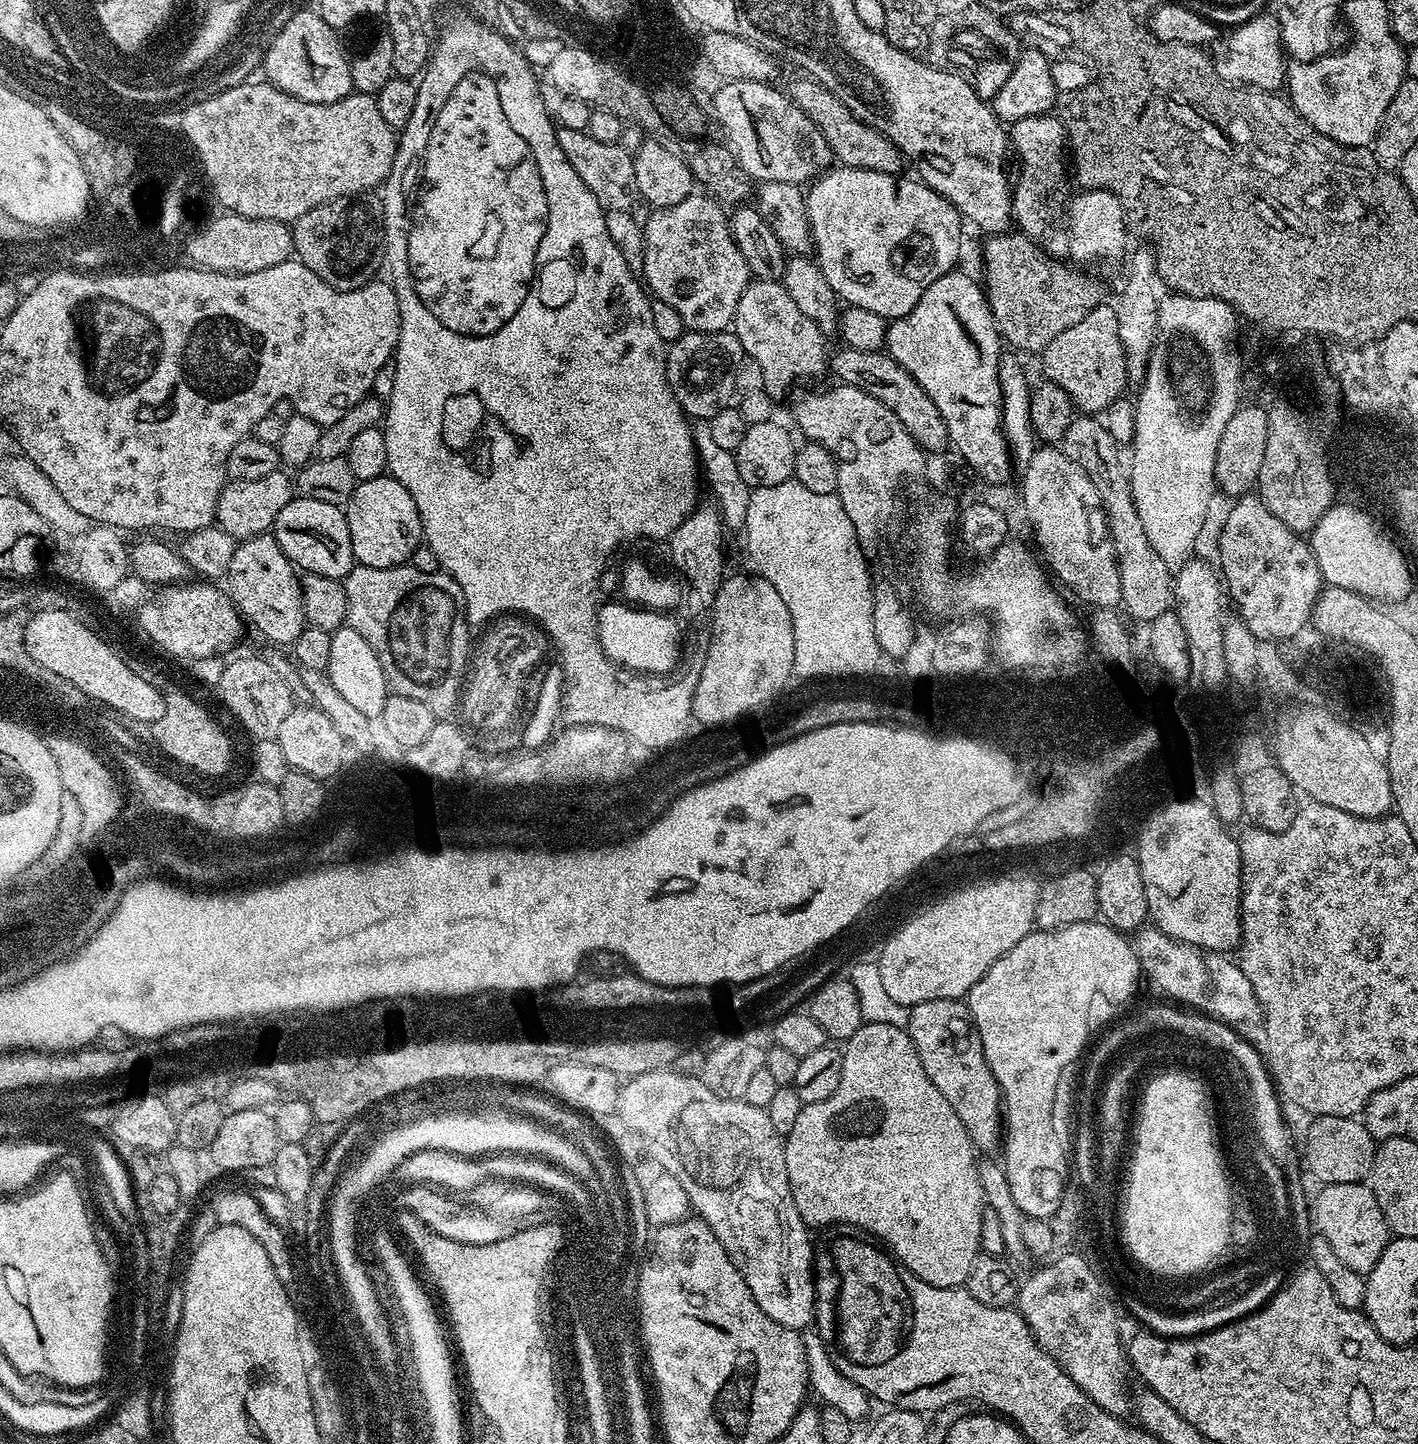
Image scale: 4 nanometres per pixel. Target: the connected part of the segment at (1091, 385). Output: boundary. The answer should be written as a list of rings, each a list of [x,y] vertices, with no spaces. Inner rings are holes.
[[[1101,302],[1094,310],[1090,310],[1083,318],[1082,322],[1074,322],[1054,342],[1045,346],[1042,359],[1044,359],[1044,376],[1053,380],[1066,394],[1072,397],[1073,405],[1084,414],[1100,414],[1107,410],[1110,405],[1125,395],[1124,387],[1129,387],[1127,376],[1126,358],[1124,357],[1124,347],[1120,341],[1120,327],[1116,317],[1116,309],[1111,303]]]

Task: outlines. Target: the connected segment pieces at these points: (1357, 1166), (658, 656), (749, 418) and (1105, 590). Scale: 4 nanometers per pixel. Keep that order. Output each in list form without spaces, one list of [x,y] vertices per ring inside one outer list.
[[[1317,1116],[1309,1119],[1308,1133],[1302,1136],[1302,1160],[1310,1176],[1317,1180],[1317,1185],[1337,1184],[1338,1182],[1354,1182],[1355,1184],[1367,1181],[1371,1174],[1372,1163],[1378,1147],[1377,1141],[1366,1130],[1363,1119],[1352,1116]]]
[[[612,602],[597,609],[596,629],[603,652],[610,661],[620,665],[648,672],[662,674],[670,671],[682,656],[682,640],[680,644],[680,628],[670,618],[671,615],[661,611],[651,611],[624,602]]]
[[[753,279],[738,300],[731,327],[744,348],[745,357],[762,366],[765,378],[764,390],[739,397],[740,413],[749,425],[773,419],[772,396],[780,400],[799,380],[812,380],[829,371],[830,352],[824,349],[825,333],[798,310],[798,302],[786,294],[779,280]]]
[[[1041,445],[1031,455],[1027,470],[1022,477],[1022,502],[1026,516],[1032,526],[1036,542],[1046,560],[1045,565],[1056,574],[1057,578],[1070,589],[1075,596],[1086,604],[1094,604],[1100,610],[1113,609],[1122,601],[1120,576],[1114,551],[1102,550],[1098,544],[1100,538],[1093,530],[1103,527],[1106,513],[1102,507],[1099,490],[1086,475],[1080,464],[1074,463],[1061,447]]]

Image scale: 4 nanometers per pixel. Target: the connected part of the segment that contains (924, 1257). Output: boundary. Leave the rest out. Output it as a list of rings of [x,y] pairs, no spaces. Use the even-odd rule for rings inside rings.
[[[864,1022],[852,1037],[843,1041],[842,1082],[834,1089],[834,1094],[822,1102],[814,1102],[801,1107],[794,1130],[783,1137],[786,1154],[786,1174],[790,1182],[790,1190],[794,1198],[794,1206],[798,1206],[798,1214],[804,1219],[809,1229],[824,1228],[827,1224],[849,1224],[852,1228],[861,1228],[869,1237],[875,1238],[887,1248],[893,1257],[910,1270],[922,1282],[930,1282],[932,1288],[959,1288],[967,1281],[970,1266],[974,1266],[974,1258],[981,1255],[980,1235],[982,1234],[982,1214],[985,1210],[984,1191],[980,1181],[978,1153],[972,1147],[966,1134],[966,1126],[962,1126],[962,1118],[954,1114],[954,1106],[942,1098],[938,1086],[926,1078],[926,1070],[922,1070],[922,1062],[918,1058],[918,1050],[909,1038],[907,1031],[884,1022]]]

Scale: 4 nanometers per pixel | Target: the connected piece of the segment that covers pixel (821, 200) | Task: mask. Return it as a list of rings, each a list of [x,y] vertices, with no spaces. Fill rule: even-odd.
[[[836,166],[811,181],[806,192],[808,221],[812,227],[814,259],[820,265],[822,274],[826,274],[826,282],[830,282],[830,286],[836,291],[837,297],[845,305],[862,310],[874,310],[874,314],[882,314],[884,319],[889,322],[896,320],[899,316],[908,316],[910,310],[914,310],[914,306],[918,306],[918,298],[922,298],[922,294],[926,294],[926,290],[930,286],[934,286],[934,282],[938,282],[938,278],[942,278],[947,272],[953,271],[957,267],[956,259],[960,256],[962,216],[956,205],[951,204],[946,198],[942,198],[933,188],[929,188],[919,179],[899,180],[900,178],[899,175],[890,172],[875,172],[874,170]]]

